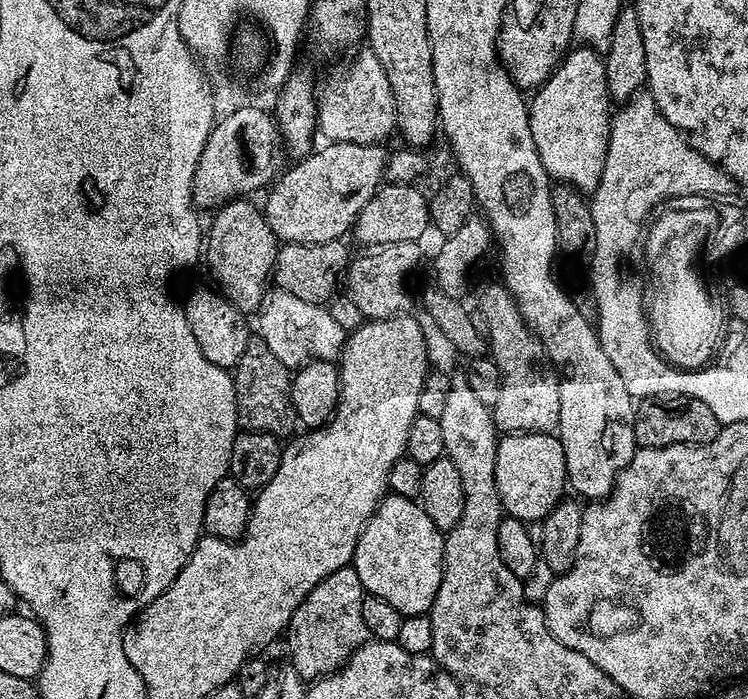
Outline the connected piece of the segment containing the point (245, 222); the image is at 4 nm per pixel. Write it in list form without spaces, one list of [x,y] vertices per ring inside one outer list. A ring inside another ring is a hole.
[[[248,198],[231,200],[228,204],[221,204],[215,209],[212,225],[206,228],[206,260],[208,256],[208,268],[212,271],[215,287],[225,296],[228,301],[240,312],[256,314],[260,311],[261,304],[266,299],[264,292],[264,279],[273,275],[276,266],[276,249],[278,241],[274,230],[268,225],[267,218],[259,207],[252,205],[253,201]]]

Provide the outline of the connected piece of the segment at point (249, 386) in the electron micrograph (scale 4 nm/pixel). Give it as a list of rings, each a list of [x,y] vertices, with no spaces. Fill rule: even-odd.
[[[249,339],[242,358],[238,358],[236,363],[234,379],[236,382],[236,422],[243,431],[261,432],[277,438],[291,437],[297,431],[295,428],[298,428],[298,421],[292,405],[290,370],[282,362],[278,362],[278,358],[274,358],[270,346],[266,346],[264,340]]]

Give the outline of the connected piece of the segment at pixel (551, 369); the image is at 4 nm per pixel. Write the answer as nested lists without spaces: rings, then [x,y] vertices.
[[[503,283],[488,284],[480,292],[480,312],[484,315],[483,327],[490,341],[490,356],[500,367],[502,374],[502,391],[498,402],[492,407],[492,420],[501,433],[510,432],[552,432],[559,425],[558,410],[562,410],[558,390],[560,389],[560,373],[546,354],[542,342],[532,333],[528,323],[522,318],[516,300]]]

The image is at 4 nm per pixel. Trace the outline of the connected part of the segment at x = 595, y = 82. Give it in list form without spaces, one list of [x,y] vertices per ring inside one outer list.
[[[576,46],[560,60],[552,75],[531,93],[528,100],[530,134],[534,134],[534,146],[538,146],[538,158],[553,181],[579,188],[585,194],[592,194],[602,178],[606,162],[608,139],[614,130],[614,104],[607,90],[604,56],[595,48]]]

